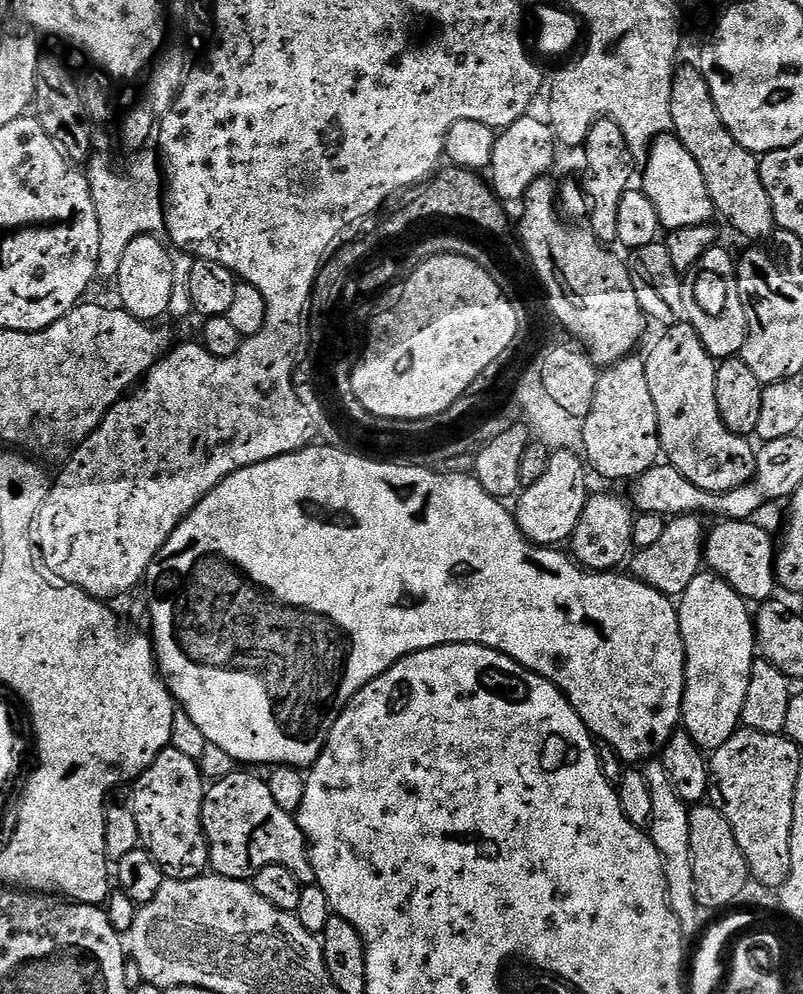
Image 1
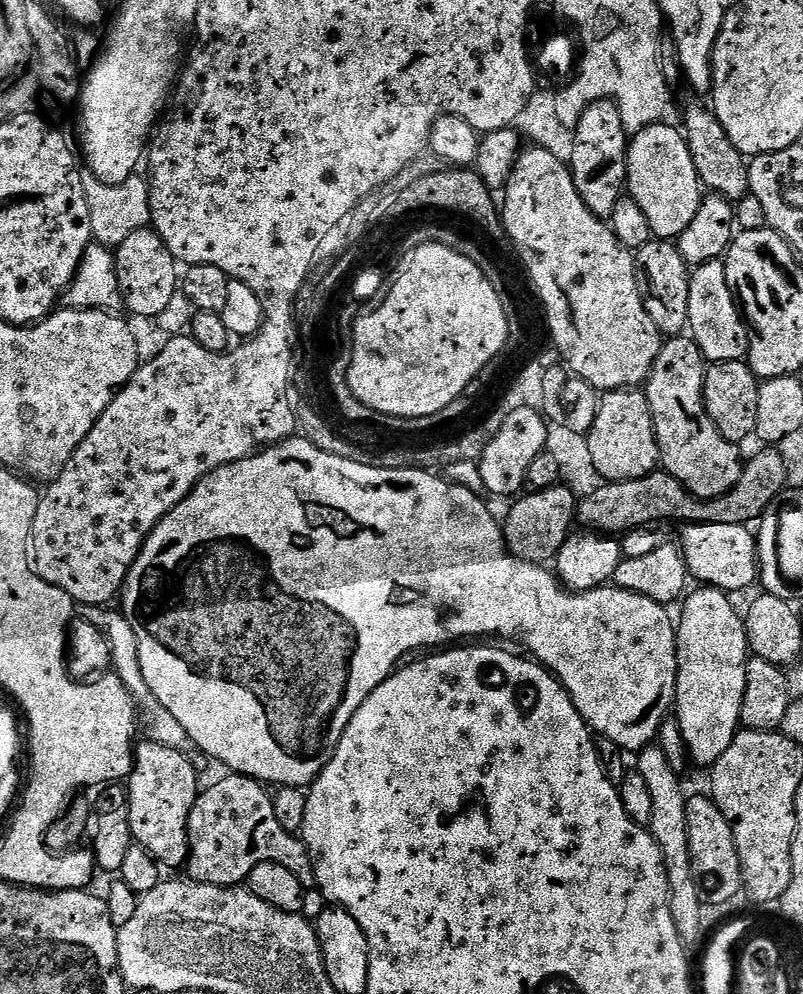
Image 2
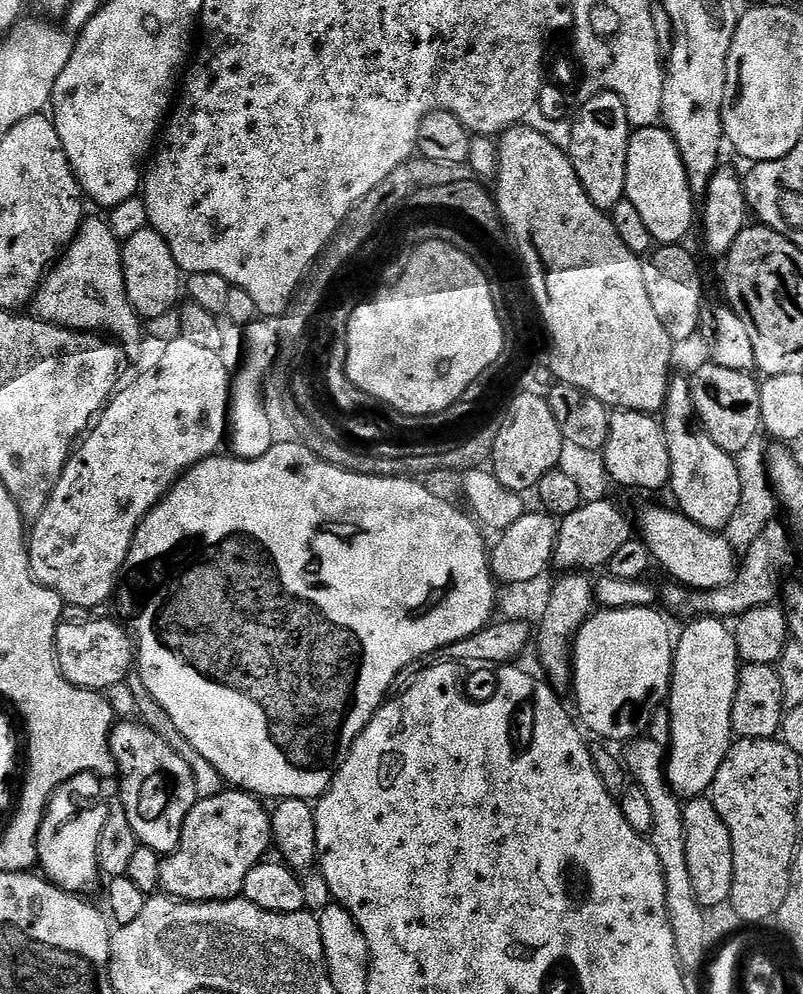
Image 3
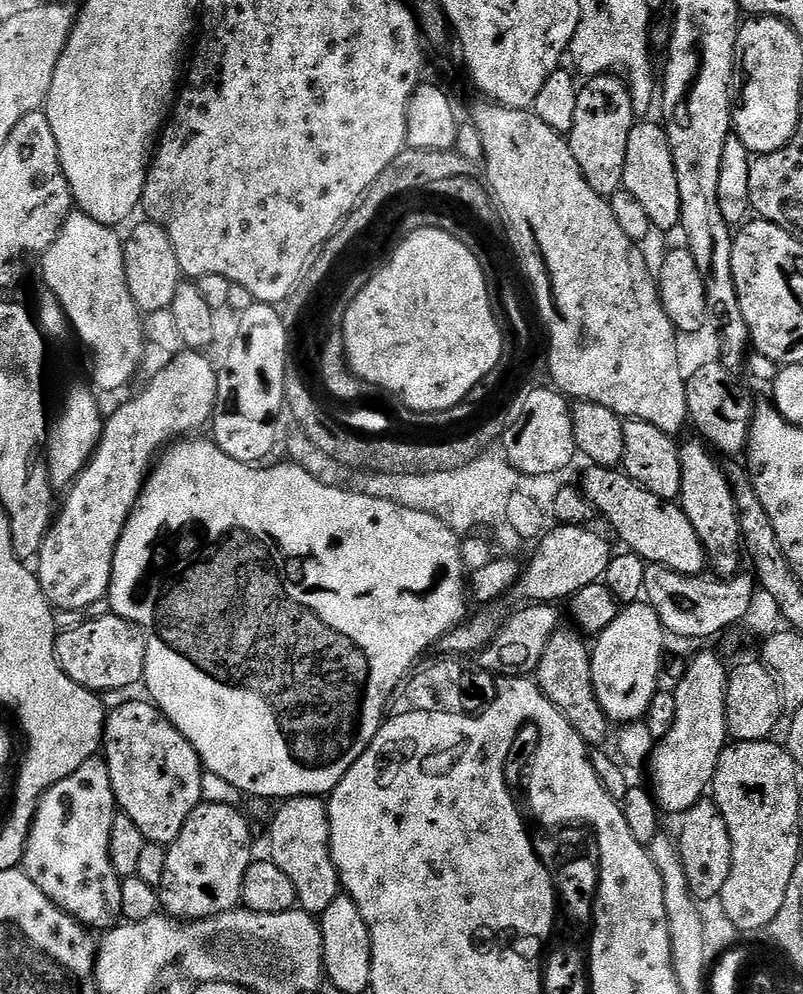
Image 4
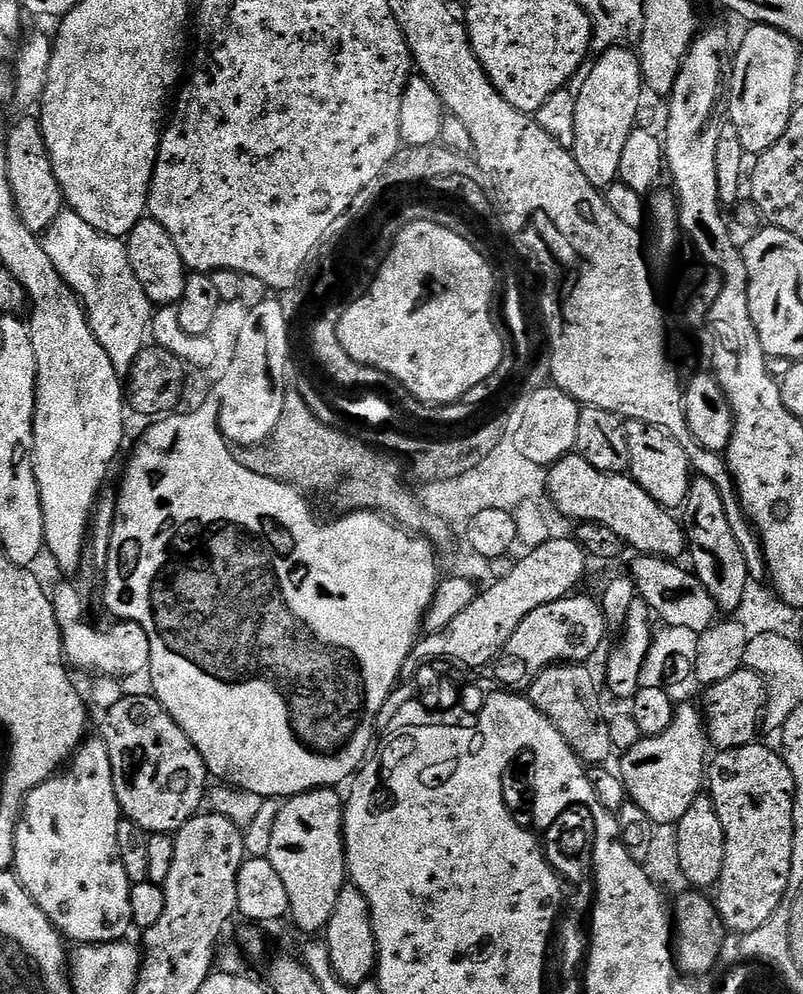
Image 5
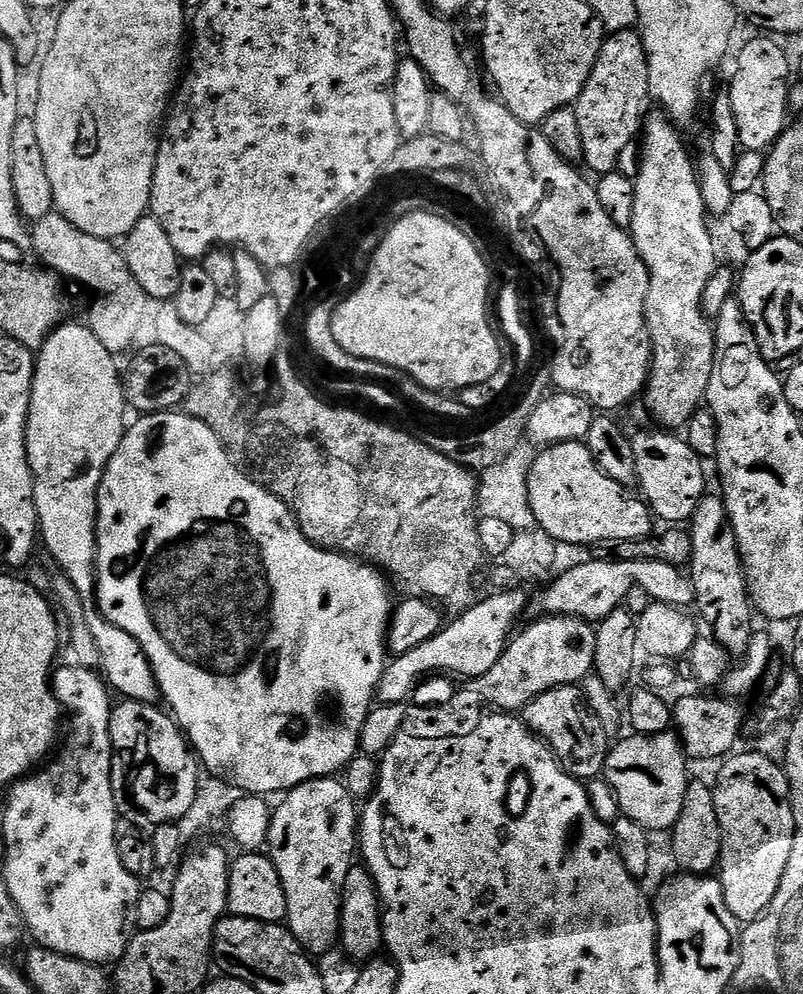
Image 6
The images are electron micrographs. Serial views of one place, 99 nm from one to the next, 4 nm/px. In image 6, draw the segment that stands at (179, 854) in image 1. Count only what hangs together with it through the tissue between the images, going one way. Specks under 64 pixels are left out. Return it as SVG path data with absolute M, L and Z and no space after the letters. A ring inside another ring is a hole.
M121 699L112 710L110 742L117 809L132 814L137 808L153 826L181 820L194 803L202 768L175 719L156 704Z

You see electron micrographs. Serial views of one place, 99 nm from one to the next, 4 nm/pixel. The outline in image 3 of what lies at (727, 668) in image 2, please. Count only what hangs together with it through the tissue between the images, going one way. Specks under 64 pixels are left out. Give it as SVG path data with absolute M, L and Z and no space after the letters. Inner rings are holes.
M713 615L702 616L691 621L684 633L679 633L672 653L672 687L668 689L666 707L672 716L672 740L666 748L668 781L681 798L703 796L711 789L714 778L734 743L732 711L734 694L738 690L738 678L742 661L733 636L733 629L724 625L723 619Z

